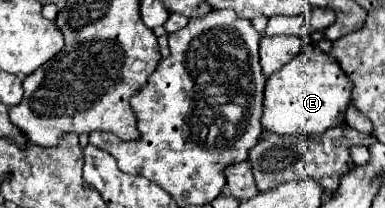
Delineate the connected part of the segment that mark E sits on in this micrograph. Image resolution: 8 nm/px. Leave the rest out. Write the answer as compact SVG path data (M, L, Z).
M308 44L304 50L274 72L264 88L264 114L262 126L270 134L278 136L298 136L312 134L320 136L328 128L346 122L346 108L350 104L352 82L340 70L340 66L318 46Z

